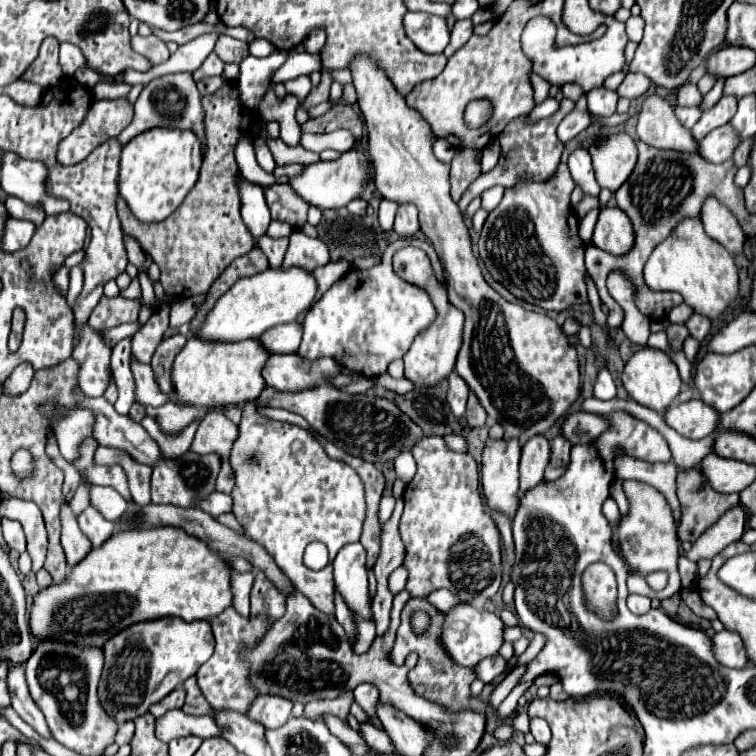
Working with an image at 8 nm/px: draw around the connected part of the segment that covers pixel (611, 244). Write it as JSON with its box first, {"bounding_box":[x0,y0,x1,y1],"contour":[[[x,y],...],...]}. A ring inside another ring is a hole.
{"bounding_box":[593,206,633,254],"contour":[[[603,206],[593,232],[593,244],[609,254],[627,254],[633,248],[633,228],[623,210]]]}

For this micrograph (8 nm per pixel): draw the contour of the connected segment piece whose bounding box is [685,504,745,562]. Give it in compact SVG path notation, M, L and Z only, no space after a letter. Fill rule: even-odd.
M737 504L735 508L731 508L729 512L725 512L721 516L721 520L717 524L713 524L695 544L689 552L685 552L685 556L693 562L701 560L701 558L713 558L717 552L721 552L725 546L729 546L731 542L741 538L743 532L743 522L745 522L745 512L743 508Z

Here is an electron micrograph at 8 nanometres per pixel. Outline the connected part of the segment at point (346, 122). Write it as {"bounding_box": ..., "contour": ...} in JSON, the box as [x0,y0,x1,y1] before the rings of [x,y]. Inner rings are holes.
{"bounding_box":[301,100,363,142],"contour":[[[343,100],[333,104],[333,108],[329,112],[325,112],[323,116],[319,118],[311,118],[307,124],[301,126],[301,130],[305,132],[333,132],[333,130],[339,130],[339,128],[347,128],[355,134],[357,142],[361,138],[361,132],[363,132],[363,122],[359,118],[359,114],[349,106],[345,104]]]}

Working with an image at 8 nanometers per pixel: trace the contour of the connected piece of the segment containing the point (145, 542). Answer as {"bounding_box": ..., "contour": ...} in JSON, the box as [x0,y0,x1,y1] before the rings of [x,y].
{"bounding_box":[29,526,233,646],"contour":[[[157,526],[157,528],[133,528],[131,532],[115,532],[105,544],[101,544],[99,548],[93,548],[77,566],[73,566],[69,570],[65,582],[51,584],[47,590],[41,590],[39,594],[35,594],[33,606],[31,606],[31,618],[29,618],[31,632],[37,638],[39,636],[55,636],[59,640],[75,640],[75,644],[101,644],[103,646],[111,636],[115,636],[115,632],[123,630],[123,626],[129,626],[129,624],[135,624],[135,622],[143,622],[143,620],[153,620],[153,618],[159,618],[159,616],[177,616],[177,618],[183,618],[187,622],[211,620],[217,614],[221,614],[225,608],[229,608],[231,602],[233,602],[231,572],[233,572],[231,566],[227,564],[227,560],[219,552],[211,550],[201,538],[185,534],[183,528],[177,528],[177,526]]]}

